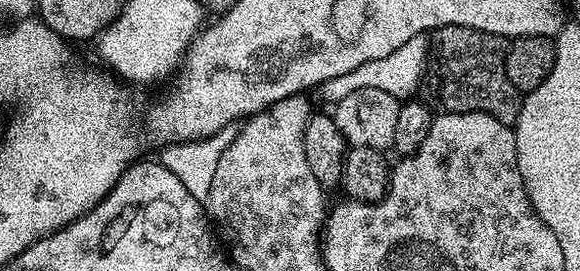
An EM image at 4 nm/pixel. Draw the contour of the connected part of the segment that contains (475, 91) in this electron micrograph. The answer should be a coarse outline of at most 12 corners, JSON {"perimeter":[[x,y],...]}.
{"perimeter":[[442,26],[430,36],[449,112],[515,125],[522,93],[494,34]]}

